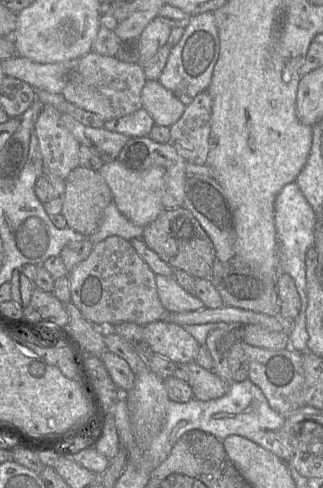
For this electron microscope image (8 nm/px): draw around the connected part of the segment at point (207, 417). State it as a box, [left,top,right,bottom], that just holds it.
[112,379,290,472]

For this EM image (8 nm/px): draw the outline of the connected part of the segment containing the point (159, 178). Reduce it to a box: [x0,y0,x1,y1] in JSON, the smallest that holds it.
[98,159,165,227]

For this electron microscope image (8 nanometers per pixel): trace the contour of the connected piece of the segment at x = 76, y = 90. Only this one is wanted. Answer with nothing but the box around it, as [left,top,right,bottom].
[62,51,146,122]

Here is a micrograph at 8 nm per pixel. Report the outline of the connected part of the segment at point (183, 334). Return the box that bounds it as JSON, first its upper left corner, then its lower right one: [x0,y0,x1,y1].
[143,322,200,363]

